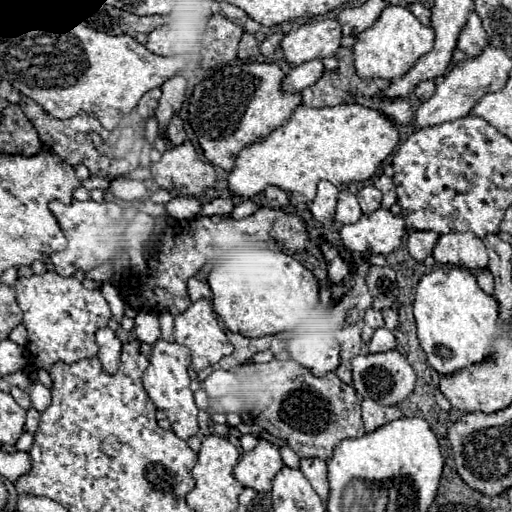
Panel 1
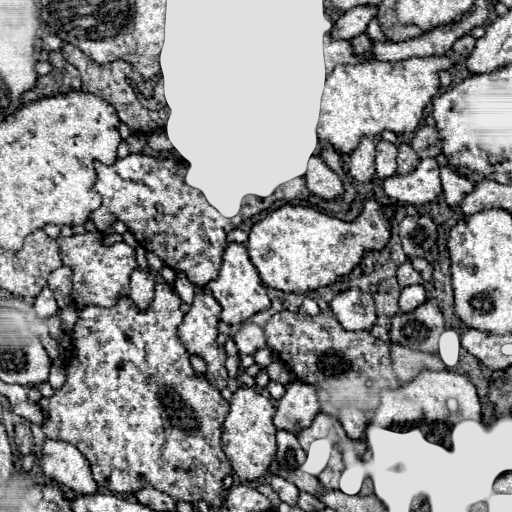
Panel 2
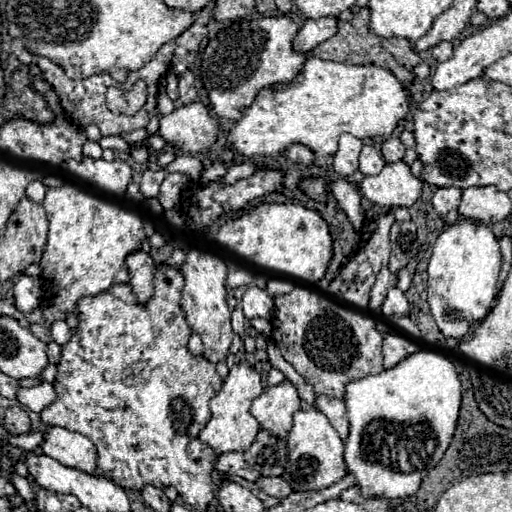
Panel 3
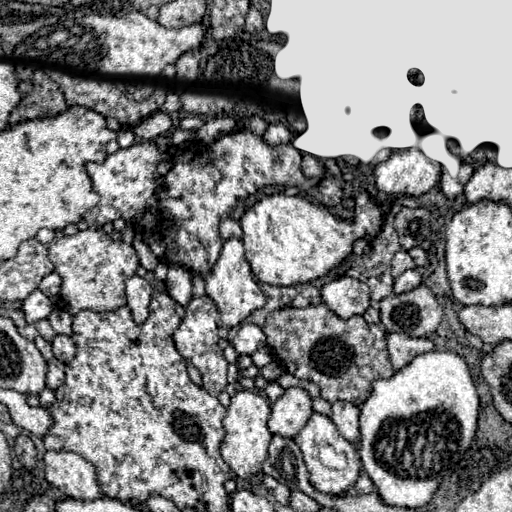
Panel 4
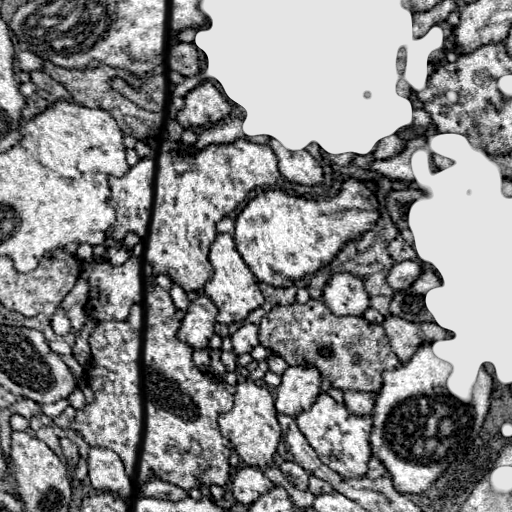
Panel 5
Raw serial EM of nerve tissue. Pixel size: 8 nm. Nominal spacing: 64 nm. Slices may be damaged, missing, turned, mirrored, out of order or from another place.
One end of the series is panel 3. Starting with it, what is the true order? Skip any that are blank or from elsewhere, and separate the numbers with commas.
3, 1, 4, 2, 5

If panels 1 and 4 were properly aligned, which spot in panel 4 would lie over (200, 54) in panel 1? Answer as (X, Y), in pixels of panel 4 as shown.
(208, 26)

